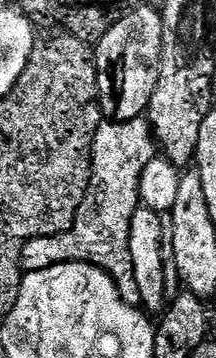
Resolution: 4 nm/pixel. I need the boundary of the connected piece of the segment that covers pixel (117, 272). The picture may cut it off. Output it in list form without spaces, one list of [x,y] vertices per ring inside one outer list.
[[[148,119],[114,120],[97,127],[91,150],[89,189],[77,211],[73,225],[58,236],[40,236],[27,246],[21,255],[22,273],[50,268],[67,262],[83,262],[102,268],[119,290],[123,302],[137,306],[141,303],[139,286],[131,262],[129,238],[131,217],[139,207],[141,171],[155,158],[155,141]]]

